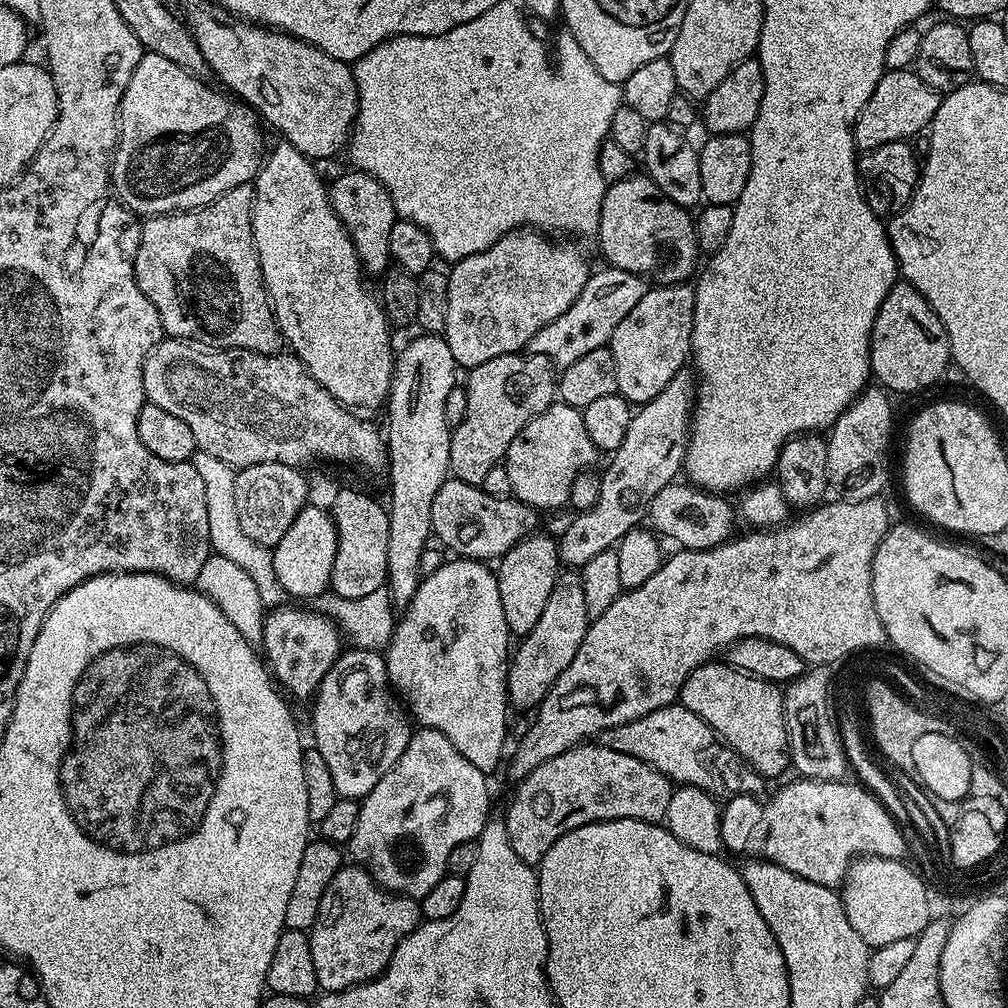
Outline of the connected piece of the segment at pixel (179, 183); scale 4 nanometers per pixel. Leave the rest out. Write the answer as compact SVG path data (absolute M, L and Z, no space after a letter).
M145 52L138 62L120 99L120 126L111 170L116 199L137 217L201 208L223 192L248 184L255 177L262 163L257 113L227 91L204 83L208 82L182 70L182 66L176 66L170 58L162 58L162 54Z

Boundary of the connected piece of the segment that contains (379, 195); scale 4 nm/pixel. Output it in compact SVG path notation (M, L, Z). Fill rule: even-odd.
M359 170L347 171L327 185L328 203L339 214L365 273L383 273L390 264L390 230L398 219L396 207L378 178Z

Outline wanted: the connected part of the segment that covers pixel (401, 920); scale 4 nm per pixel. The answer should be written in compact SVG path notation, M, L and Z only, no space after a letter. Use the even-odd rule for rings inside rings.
M342 866L330 878L322 906L318 906L318 918L308 932L316 982L325 993L341 992L383 974L398 942L422 923L419 899L389 892L365 868L351 867Z

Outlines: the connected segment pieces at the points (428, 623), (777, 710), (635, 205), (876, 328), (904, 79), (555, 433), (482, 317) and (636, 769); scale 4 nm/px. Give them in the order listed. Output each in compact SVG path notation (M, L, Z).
M467 558L445 559L444 563L431 569L421 579L420 584L416 588L414 598L408 601L403 612L404 617L401 620L399 617L395 621L392 640L388 643L386 649L388 683L407 701L407 711L410 713L411 719L419 727L433 728L442 734L446 734L446 738L450 738L454 750L458 750L458 754L462 754L462 758L469 760L479 772L491 774L499 766L500 755L504 752L504 739L508 736L508 712L510 713L510 705L508 703L508 665L510 663L508 640L510 641L510 633L508 623L506 622L506 614L502 614L502 598L498 594L498 582L496 581L495 571L487 563L478 560L469 560Z
M709 662L695 668L682 686L679 703L702 717L721 741L729 748L733 748L739 754L741 761L755 769L761 777L780 776L784 771L789 771L790 757L788 755L788 735L784 725L783 691L771 680L760 680L757 676L742 672L739 668L733 668L727 662L716 663L720 662Z
M633 174L605 187L596 236L600 252L611 267L643 276L657 285L683 284L692 271L697 271L693 213L666 198L646 174Z
M897 282L886 294L874 318L870 338L872 376L889 393L920 392L928 388L944 371L950 368L948 335L930 302L907 282Z
M885 71L878 86L874 86L874 94L870 94L870 102L862 106L860 117L854 121L857 149L861 153L866 153L886 142L911 141L912 136L918 135L920 131L921 135L931 125L941 99L941 93L926 82L922 82L922 78L916 75L915 71Z
M554 402L538 414L510 442L502 461L510 474L512 496L531 508L560 508L568 504L570 486L575 476L587 472L598 457L598 449L586 434L584 413L569 404Z
M521 226L505 232L498 242L494 242L494 246L451 265L452 272L447 273L446 322L442 335L461 369L471 370L482 366L482 362L490 362L490 358L519 353L531 343L542 326L554 322L558 314L566 314L574 298L582 294L590 267L574 245L559 244L556 240L559 239L549 238L535 228Z
M581 742L542 762L515 788L504 825L514 854L533 866L539 865L558 838L587 824L603 820L641 820L651 824L663 821L674 791L672 781L656 768L630 758L630 754L604 748L599 742Z

